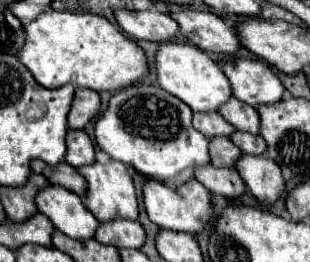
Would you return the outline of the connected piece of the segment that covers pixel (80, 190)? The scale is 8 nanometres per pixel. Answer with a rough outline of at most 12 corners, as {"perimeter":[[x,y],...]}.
{"perimeter":[[34,160],[32,170],[44,174],[50,184],[64,186],[86,196],[86,180],[66,164],[50,166]]}

